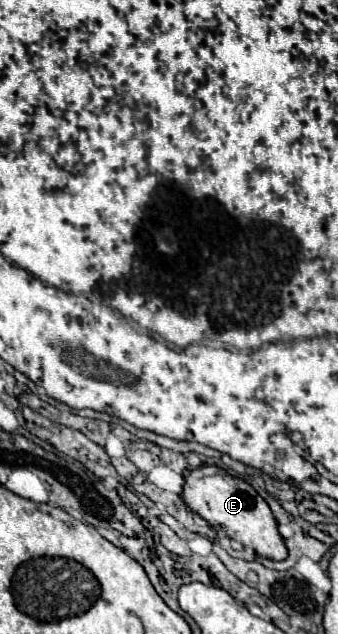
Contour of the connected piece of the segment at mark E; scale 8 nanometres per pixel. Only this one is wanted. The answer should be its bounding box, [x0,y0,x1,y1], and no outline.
[182,465,288,561]

